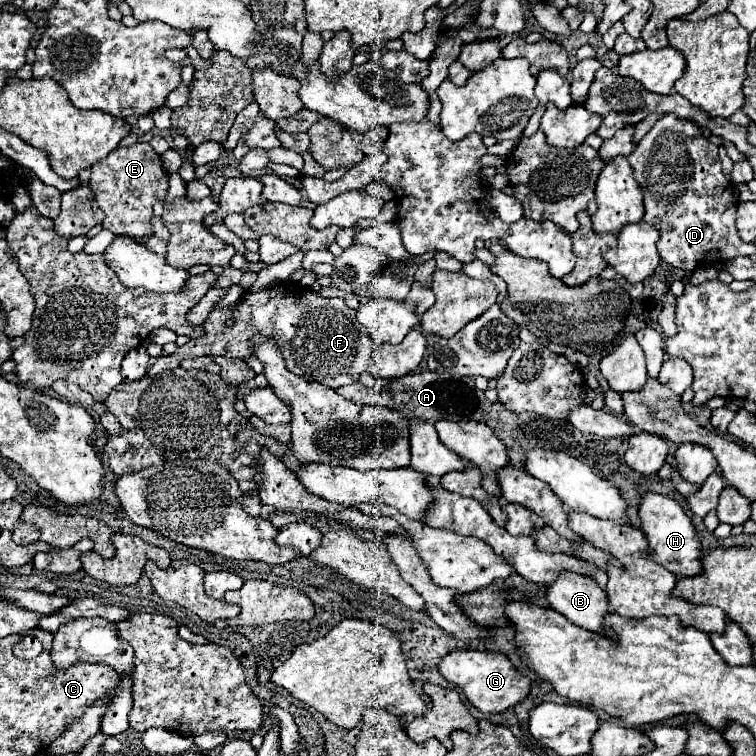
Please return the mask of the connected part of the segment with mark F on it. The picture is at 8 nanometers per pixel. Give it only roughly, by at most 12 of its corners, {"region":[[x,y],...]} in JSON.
{"region":[[293,280],[245,292],[205,336],[159,356],[254,356],[275,338],[289,372],[339,388],[379,350],[355,310]]}

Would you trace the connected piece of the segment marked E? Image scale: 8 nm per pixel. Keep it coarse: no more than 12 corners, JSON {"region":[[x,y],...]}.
{"region":[[149,144],[91,166],[103,228],[153,234],[167,172]]}

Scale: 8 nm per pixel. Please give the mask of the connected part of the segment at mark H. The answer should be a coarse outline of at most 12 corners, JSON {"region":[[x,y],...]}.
{"region":[[647,492],[639,506],[649,558],[701,574],[703,546],[679,502]]}

